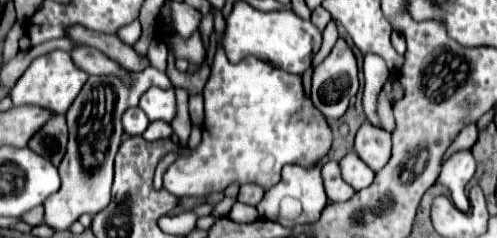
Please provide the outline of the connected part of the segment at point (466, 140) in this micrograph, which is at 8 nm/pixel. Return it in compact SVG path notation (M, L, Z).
M470 125L470 127L464 127L462 133L456 137L456 141L450 145L450 149L446 151L446 155L442 157L442 163L450 159L450 155L454 155L456 151L460 149L470 149L478 139L478 131L476 131L476 125Z

